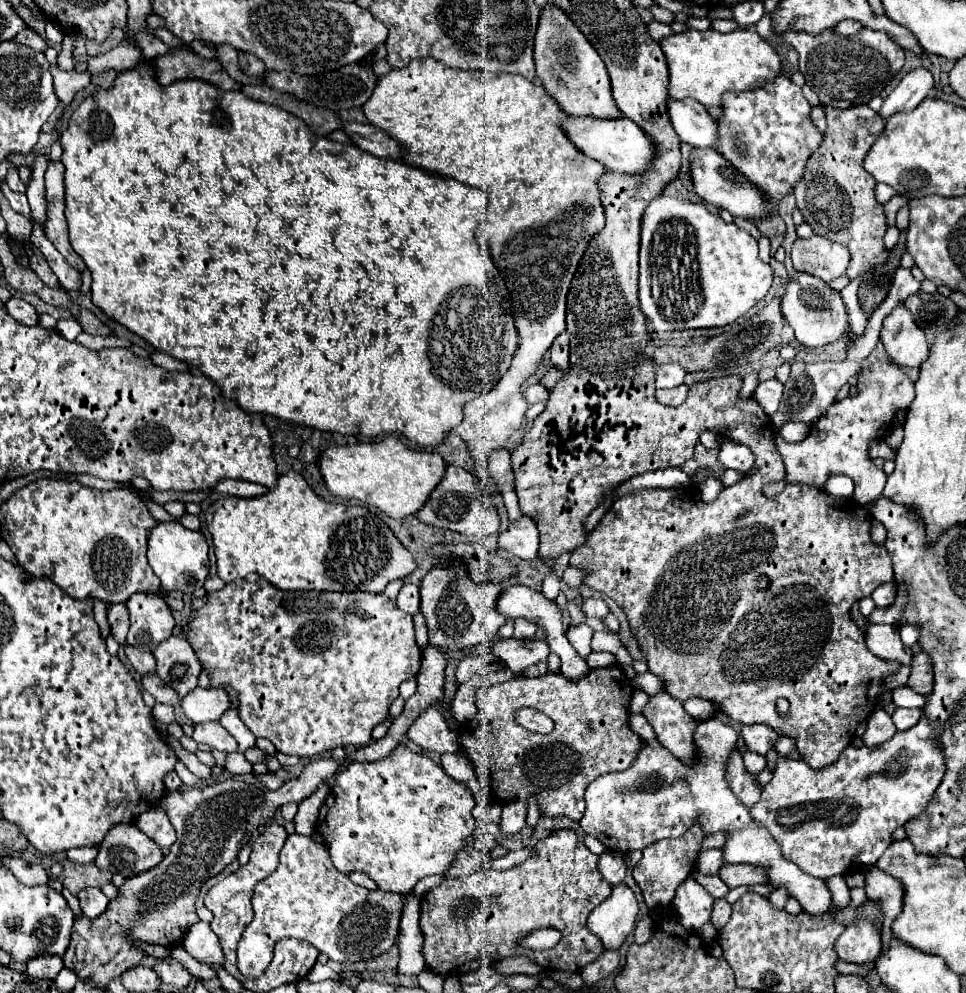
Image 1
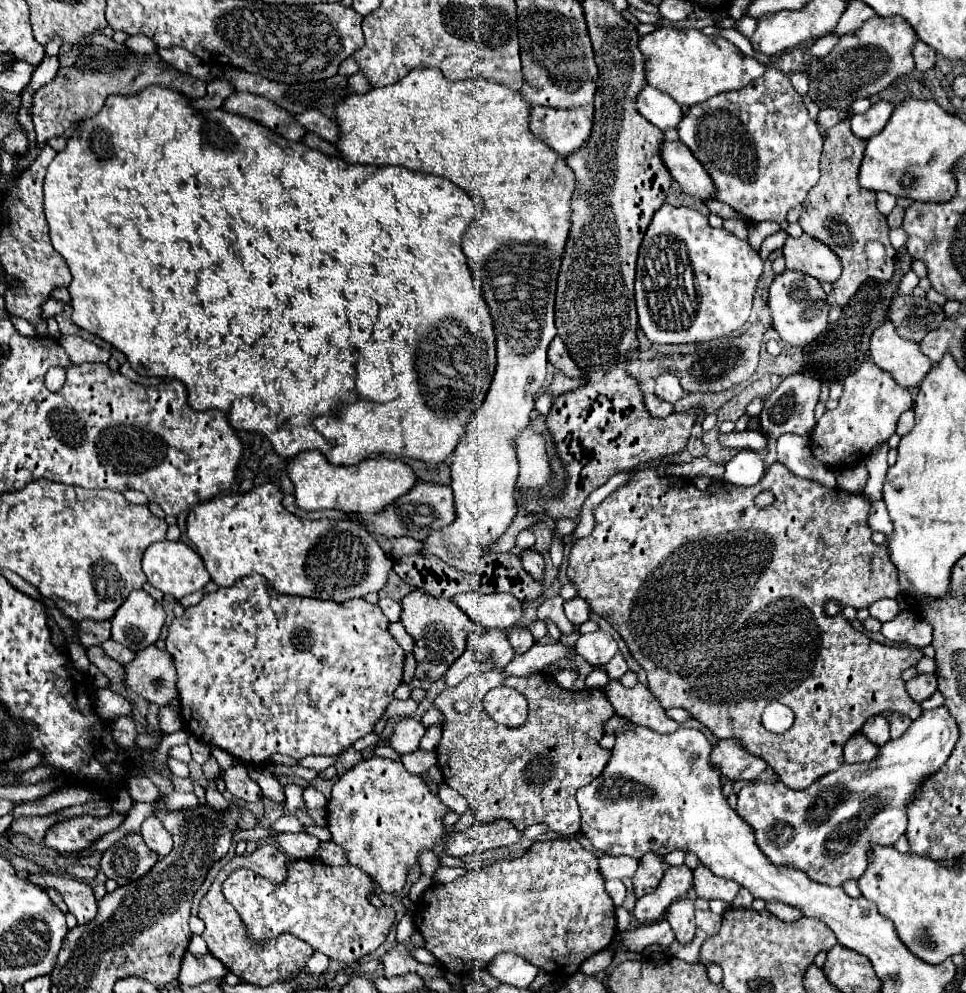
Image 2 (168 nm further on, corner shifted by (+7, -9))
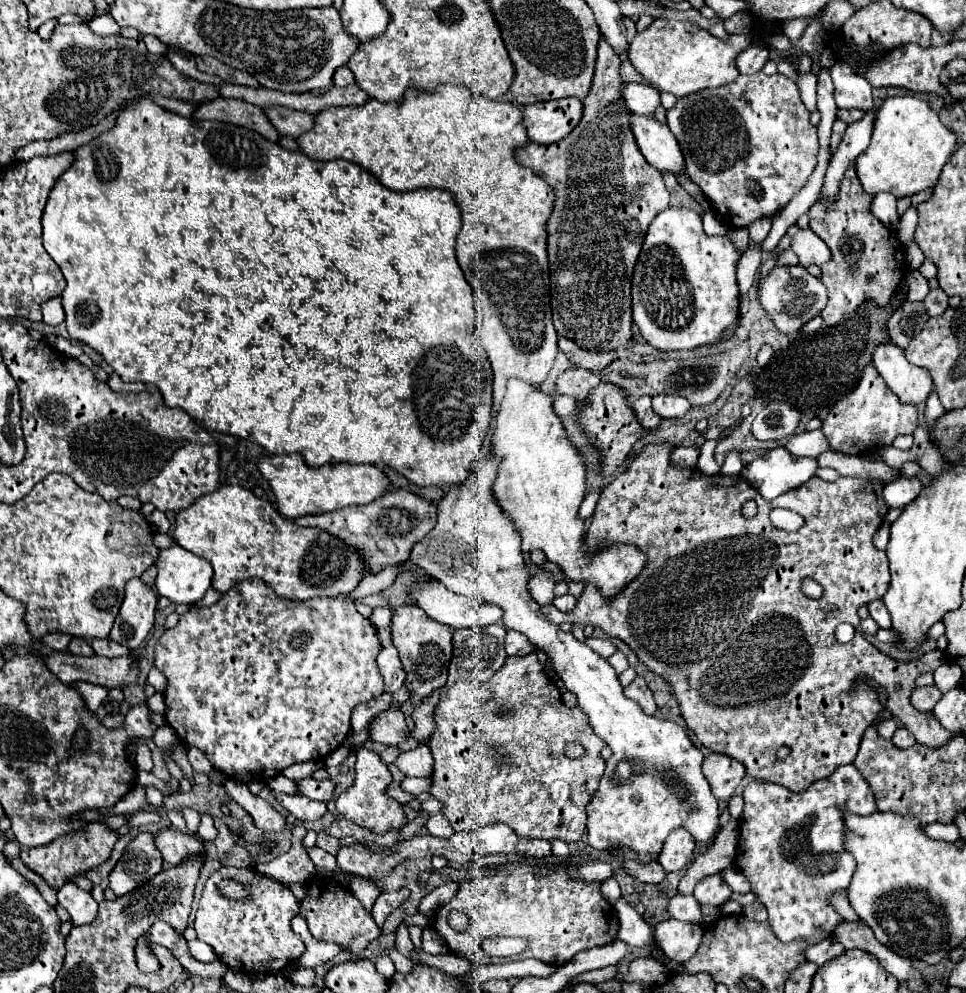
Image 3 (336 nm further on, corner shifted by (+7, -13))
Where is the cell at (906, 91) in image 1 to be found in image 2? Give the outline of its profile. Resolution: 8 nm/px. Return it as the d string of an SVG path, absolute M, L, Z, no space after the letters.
M877 102L865 114L853 114L851 116L851 132L863 140L879 134L883 130L885 122L889 120L893 108L895 106L891 102Z

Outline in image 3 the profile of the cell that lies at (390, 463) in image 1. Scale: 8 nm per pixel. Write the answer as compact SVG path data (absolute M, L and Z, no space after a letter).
M301 454L265 456L259 460L259 472L271 484L279 512L287 518L371 504L387 494L391 486L391 480L385 476L385 472L373 464L327 464L321 468L311 468Z

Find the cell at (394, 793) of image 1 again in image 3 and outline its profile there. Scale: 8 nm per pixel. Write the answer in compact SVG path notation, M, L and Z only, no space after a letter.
M359 748L357 764L355 764L355 782L351 788L347 788L337 796L335 800L337 812L341 814L343 820L367 828L373 834L397 834L407 824L407 814L405 814L405 806L387 794L387 788L391 784L393 784L393 776L387 764L379 758L379 754L367 748Z

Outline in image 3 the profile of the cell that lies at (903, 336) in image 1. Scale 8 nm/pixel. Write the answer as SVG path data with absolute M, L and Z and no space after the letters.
M881 344L873 352L873 364L887 386L907 404L925 402L933 392L931 374L925 368L911 364L899 346Z

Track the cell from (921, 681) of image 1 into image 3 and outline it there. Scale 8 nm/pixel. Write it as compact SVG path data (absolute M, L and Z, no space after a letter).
M923 686L911 692L911 704L919 712L931 712L933 706L939 702L939 698L941 698L941 692L935 686Z

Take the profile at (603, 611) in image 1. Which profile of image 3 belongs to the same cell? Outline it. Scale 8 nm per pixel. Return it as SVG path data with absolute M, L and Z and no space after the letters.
M565 594L565 596L555 598L555 600L553 600L553 604L555 604L561 612L571 612L571 610L575 608L575 604L577 604L577 598L575 598L575 596L571 596L571 594Z

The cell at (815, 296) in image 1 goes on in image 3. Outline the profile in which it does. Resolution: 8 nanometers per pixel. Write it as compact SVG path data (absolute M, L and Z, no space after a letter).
M777 266L759 284L759 302L763 310L773 318L775 328L781 334L799 334L801 328L813 320L827 304L827 290L823 282L811 276L803 266Z

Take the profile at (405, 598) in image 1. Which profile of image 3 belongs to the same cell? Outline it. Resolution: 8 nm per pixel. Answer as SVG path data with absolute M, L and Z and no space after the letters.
M375 608L369 620L371 620L377 628L391 626L391 610L389 610L389 608Z

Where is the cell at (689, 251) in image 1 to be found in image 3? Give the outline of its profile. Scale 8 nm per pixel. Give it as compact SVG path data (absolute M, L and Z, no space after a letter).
M667 208L663 210L649 226L647 230L647 236L645 236L645 242L643 242L643 248L641 248L641 254L639 254L639 260L635 264L635 274L633 274L633 322L637 324L641 336L657 350L695 350L695 348L701 348L701 346L713 346L717 344L723 334L731 328L735 328L737 320L739 320L739 288L737 288L737 264L741 260L741 252L737 250L737 246L727 238L727 236L709 236L705 234L703 230L703 220L697 212L693 210L687 210L687 208Z

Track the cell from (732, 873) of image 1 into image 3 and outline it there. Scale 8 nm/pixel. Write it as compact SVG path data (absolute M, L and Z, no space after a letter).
M711 874L707 878L703 878L697 888L695 888L695 898L699 904L713 904L713 906L721 906L723 902L727 902L731 898L731 888L729 884L723 880L721 874Z

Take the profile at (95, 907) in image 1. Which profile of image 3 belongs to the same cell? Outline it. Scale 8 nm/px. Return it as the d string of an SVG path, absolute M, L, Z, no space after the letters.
M73 882L61 886L61 890L57 892L57 899L59 904L71 914L75 926L91 924L97 918L97 902L87 890L77 888Z

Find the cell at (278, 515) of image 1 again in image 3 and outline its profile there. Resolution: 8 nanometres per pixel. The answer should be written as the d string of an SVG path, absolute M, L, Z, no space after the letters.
M221 486L213 494L201 496L189 508L177 512L175 518L175 540L185 550L205 558L213 566L213 588L219 592L231 590L237 582L245 578L261 578L265 580L277 596L291 600L309 600L317 596L329 598L347 598L359 582L365 578L367 562L365 556L349 546L347 542L331 536L321 528L301 528L291 520L283 518L269 500L257 498L251 490L241 486Z

